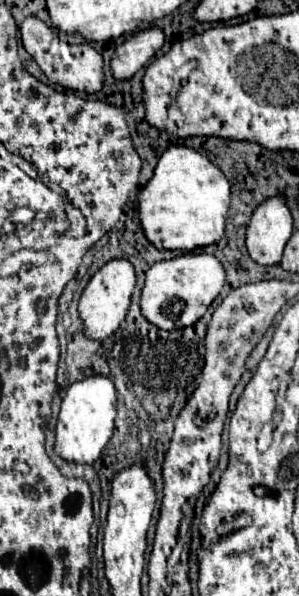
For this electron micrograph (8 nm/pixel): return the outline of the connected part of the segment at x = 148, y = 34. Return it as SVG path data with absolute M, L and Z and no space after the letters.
M144 29L126 39L116 47L110 69L116 79L130 79L138 69L142 69L154 53L164 45L164 33L160 29Z

